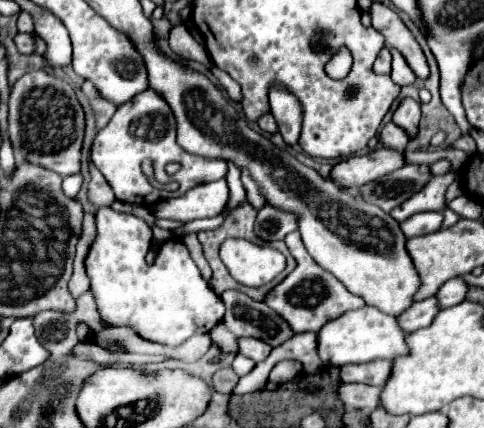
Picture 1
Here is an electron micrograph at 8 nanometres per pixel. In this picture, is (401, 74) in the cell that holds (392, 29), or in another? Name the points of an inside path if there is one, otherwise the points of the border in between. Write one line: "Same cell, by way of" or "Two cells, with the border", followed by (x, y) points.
Two cells, with the border (389, 47), (395, 48), (402, 54), (411, 71), (416, 75), (417, 81)

